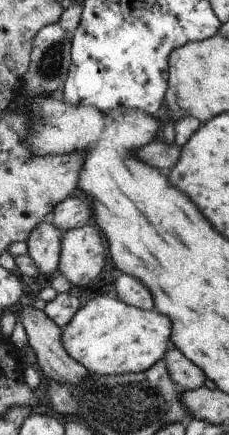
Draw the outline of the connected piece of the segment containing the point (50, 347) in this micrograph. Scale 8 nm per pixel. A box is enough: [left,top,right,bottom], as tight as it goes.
[16,306,90,384]

